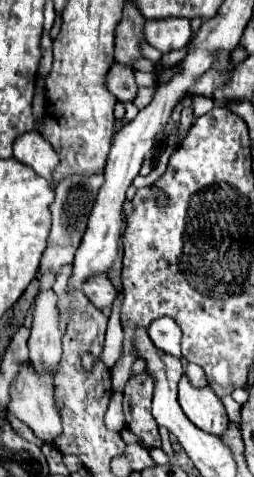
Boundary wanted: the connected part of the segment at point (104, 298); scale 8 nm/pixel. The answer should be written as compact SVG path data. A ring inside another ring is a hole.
M100 273L96 277L92 277L92 281L86 281L82 291L98 309L112 305L114 297L116 297L116 289L110 283L110 279L106 275L100 275Z

